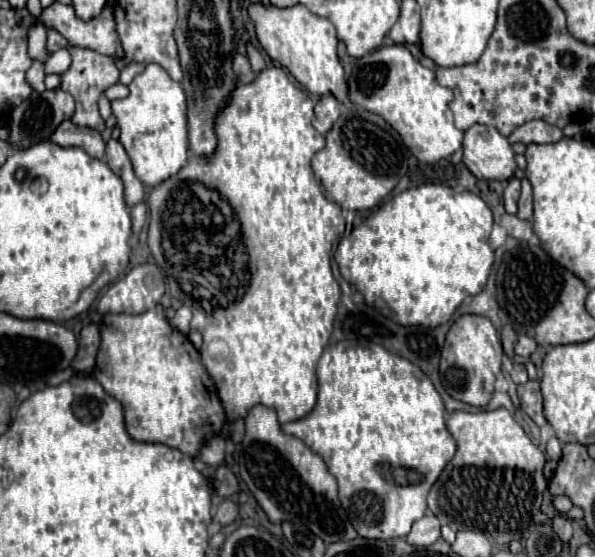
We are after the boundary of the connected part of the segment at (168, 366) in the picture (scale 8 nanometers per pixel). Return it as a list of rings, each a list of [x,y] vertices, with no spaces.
[[[161,304],[143,314],[105,314],[99,328],[101,348],[97,354],[97,366],[93,376],[109,396],[123,404],[127,434],[133,440],[151,444],[159,442],[177,448],[189,456],[195,456],[205,438],[219,434],[225,422],[225,412],[217,398],[215,384],[205,372],[201,356],[189,342],[189,338],[165,320]]]

